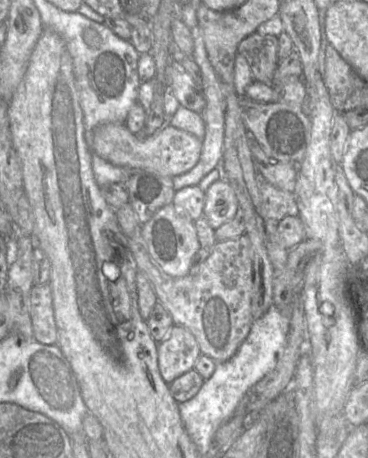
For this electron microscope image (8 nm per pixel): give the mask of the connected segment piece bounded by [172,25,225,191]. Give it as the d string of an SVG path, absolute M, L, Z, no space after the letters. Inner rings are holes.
M197 25L191 29L194 43L192 59L199 66L202 75L201 90L206 100L206 105L201 115L205 123L205 136L202 140L202 152L197 164L188 172L172 178L173 188L178 191L186 186L198 186L201 180L213 169L220 167L224 150L224 130L225 130L225 99L219 80L213 66L211 65L205 48L203 35Z

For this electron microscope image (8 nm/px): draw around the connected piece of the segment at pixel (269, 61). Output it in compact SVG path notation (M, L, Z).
M255 32L240 42L237 53L246 59L256 82L273 85L274 73L280 62L277 37Z

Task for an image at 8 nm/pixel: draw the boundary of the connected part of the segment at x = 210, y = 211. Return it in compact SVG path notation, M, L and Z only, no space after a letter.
M226 178L210 185L205 192L203 217L214 230L233 219L238 211L237 195Z

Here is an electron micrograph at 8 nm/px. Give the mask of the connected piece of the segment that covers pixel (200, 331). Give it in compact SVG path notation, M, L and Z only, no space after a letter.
M244 233L235 239L217 241L208 258L199 266L198 272L183 277L166 274L150 257L141 239L128 238L128 243L136 269L151 282L158 302L171 315L174 325L186 328L193 334L202 355L212 358L217 364L228 361L247 337L254 321L251 314L253 266L248 235Z

